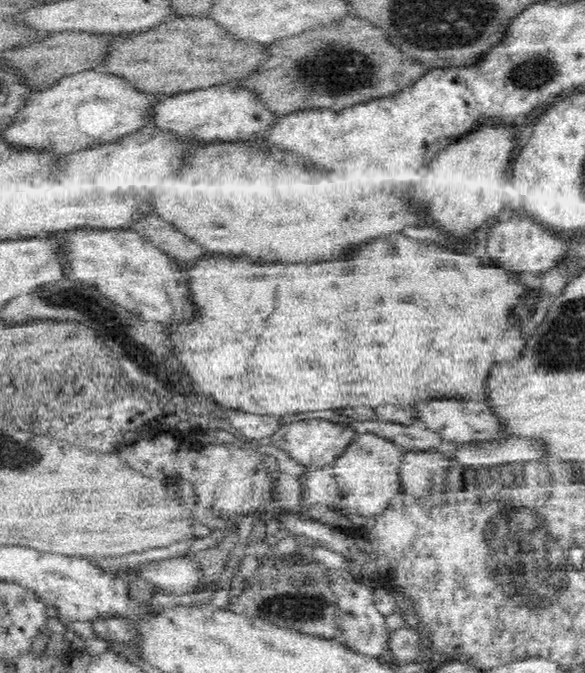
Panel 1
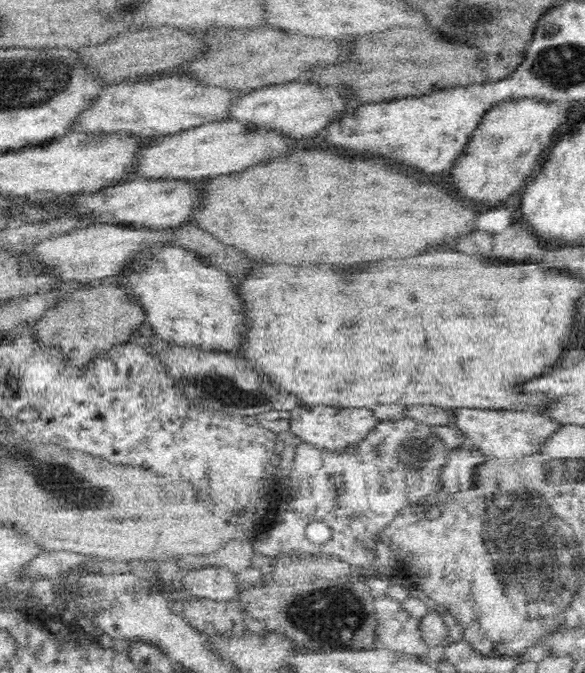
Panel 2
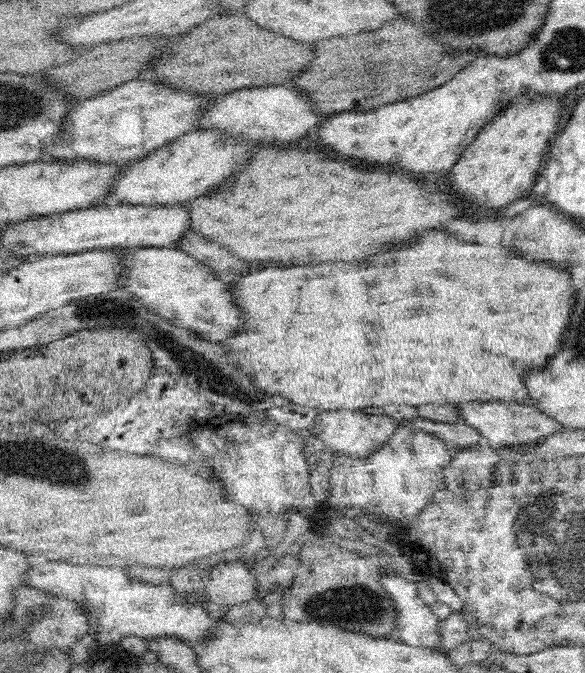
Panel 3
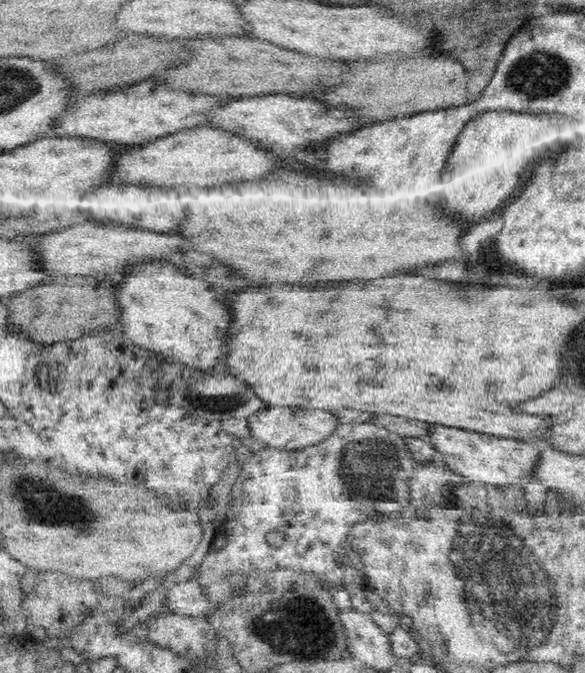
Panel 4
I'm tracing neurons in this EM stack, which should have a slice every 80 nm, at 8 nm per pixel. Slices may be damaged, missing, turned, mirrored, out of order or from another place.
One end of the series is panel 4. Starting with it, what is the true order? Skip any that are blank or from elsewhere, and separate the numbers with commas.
4, 2, 3, 1

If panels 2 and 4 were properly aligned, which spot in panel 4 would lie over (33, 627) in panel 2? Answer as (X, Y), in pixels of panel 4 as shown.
(5, 650)

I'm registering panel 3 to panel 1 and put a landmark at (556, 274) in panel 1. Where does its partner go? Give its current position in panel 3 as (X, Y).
(573, 262)

